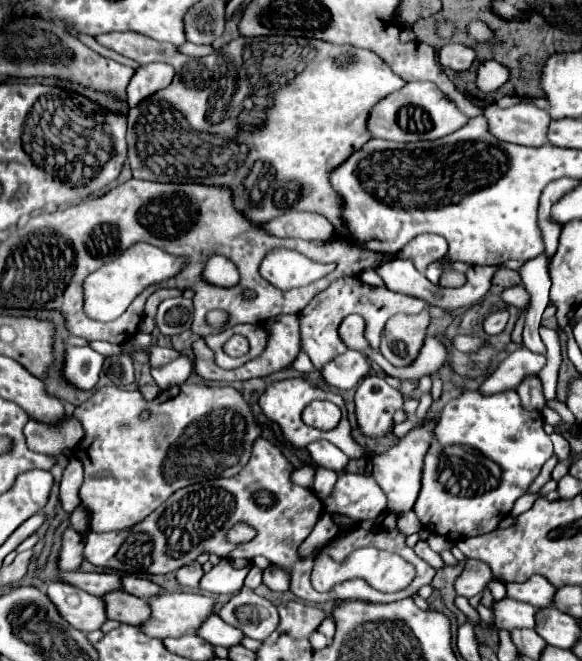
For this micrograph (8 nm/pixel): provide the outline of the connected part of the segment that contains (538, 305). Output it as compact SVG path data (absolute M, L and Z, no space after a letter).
M542 252L540 256L525 262L519 269L519 274L524 282L524 286L530 294L530 306L528 316L526 316L526 326L524 326L524 346L534 350L534 352L546 352L544 342L540 340L538 328L542 322L544 308L548 306L550 300L550 262L552 258Z

